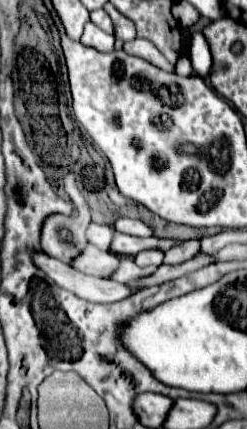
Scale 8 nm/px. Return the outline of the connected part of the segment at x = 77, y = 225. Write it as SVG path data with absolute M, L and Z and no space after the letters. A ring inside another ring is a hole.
M51 214L41 228L41 248L61 262L71 262L87 244L85 228L87 222L81 218Z

